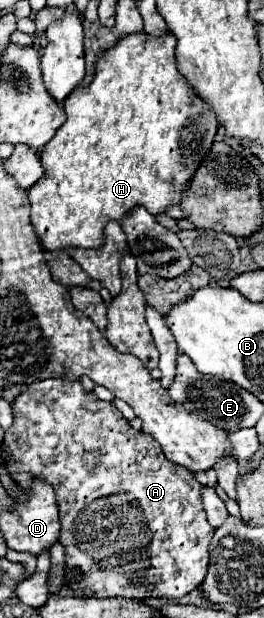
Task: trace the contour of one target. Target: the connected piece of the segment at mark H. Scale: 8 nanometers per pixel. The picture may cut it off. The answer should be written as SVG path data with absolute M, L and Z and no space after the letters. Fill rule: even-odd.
M145 33L121 37L121 45L113 53L97 59L93 83L89 87L77 87L63 101L67 121L41 149L45 175L27 191L31 225L43 249L99 249L105 243L103 229L109 221L121 221L139 205L157 217L181 203L181 193L215 141L219 121L205 101L193 101L195 91L187 87L187 79L175 65L175 45L177 41L171 33L155 41L149 41Z

